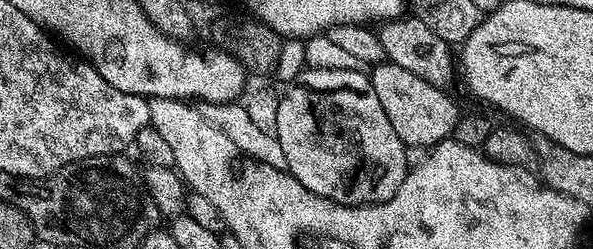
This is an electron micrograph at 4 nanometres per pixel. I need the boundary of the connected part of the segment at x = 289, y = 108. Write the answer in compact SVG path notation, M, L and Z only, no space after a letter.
M304 68L301 71L301 74L296 78L296 83L288 91L283 91L278 106L278 124L274 135L275 141L280 141L280 150L284 153L285 163L283 162L283 165L288 173L296 177L298 184L302 184L302 188L306 188L323 198L328 198L332 202L340 202L343 206L367 206L369 202L390 200L390 196L394 196L394 192L398 192L398 188L403 184L404 177L408 175L409 167L404 151L404 141L398 136L398 132L394 132L394 124L390 124L390 120L382 108L382 100L378 100L378 92L374 88L371 77L364 70L313 70Z

